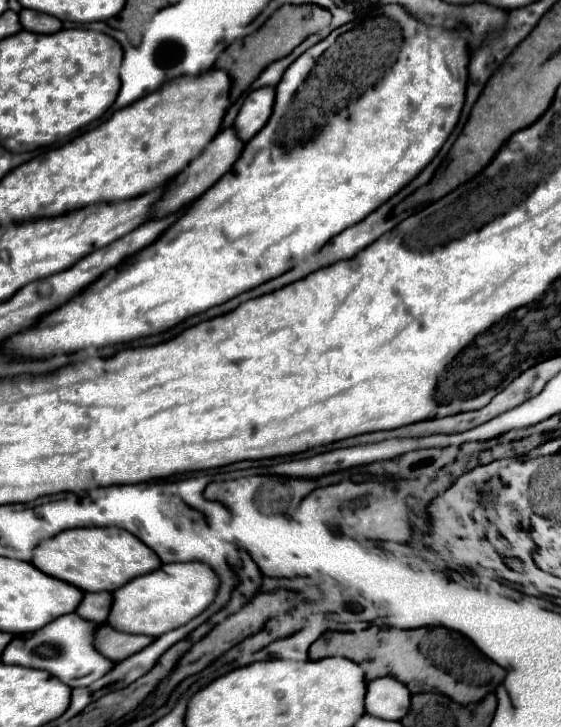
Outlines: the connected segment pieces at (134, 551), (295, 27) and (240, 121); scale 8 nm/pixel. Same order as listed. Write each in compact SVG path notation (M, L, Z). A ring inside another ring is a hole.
M114 525L110 527L76 527L66 529L58 533L56 537L50 537L42 541L34 549L32 565L38 567L42 573L60 577L82 591L116 591L122 585L126 585L130 579L152 573L154 569L162 567L160 557L138 537L132 533L126 533L124 529L118 529Z
M300 5L300 7L282 7L278 9L256 33L248 35L242 41L236 41L226 47L226 51L214 63L214 69L224 69L232 79L232 93L246 91L252 81L274 61L286 57L294 47L298 47L308 35L318 33L322 27L330 23L330 13L316 5Z
M258 89L246 97L234 121L236 137L242 143L250 141L250 137L254 137L254 133L258 133L262 125L266 125L272 113L272 105L274 105L274 89Z

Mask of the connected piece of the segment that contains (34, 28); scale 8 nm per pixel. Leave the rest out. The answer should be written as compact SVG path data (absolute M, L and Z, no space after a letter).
M30 9L20 11L20 21L22 27L32 33L56 33L58 29L62 29L62 23L56 17L50 17L46 13L34 13Z

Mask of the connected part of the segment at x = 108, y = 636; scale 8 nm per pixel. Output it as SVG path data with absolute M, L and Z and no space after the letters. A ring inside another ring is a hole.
M100 625L96 631L96 647L112 661L124 661L126 657L142 651L146 645L150 645L154 637L148 635L132 635L132 633L122 633L116 631L110 625Z

